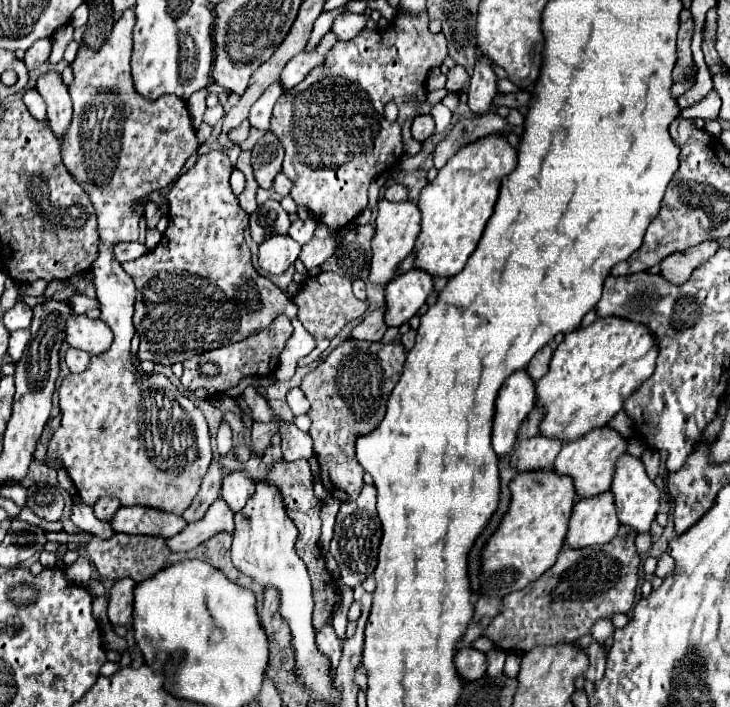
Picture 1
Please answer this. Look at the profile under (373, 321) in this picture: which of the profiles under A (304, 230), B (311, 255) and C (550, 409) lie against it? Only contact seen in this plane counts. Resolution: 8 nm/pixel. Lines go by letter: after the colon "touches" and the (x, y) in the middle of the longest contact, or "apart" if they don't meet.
A: apart
B: apart
C: apart

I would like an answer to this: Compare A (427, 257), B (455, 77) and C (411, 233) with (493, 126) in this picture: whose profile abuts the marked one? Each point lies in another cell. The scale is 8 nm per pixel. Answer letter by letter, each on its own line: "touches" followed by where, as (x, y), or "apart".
A: touches (468, 144)
B: apart
C: apart

